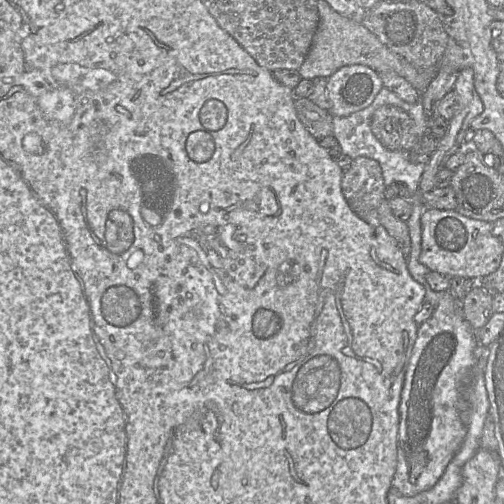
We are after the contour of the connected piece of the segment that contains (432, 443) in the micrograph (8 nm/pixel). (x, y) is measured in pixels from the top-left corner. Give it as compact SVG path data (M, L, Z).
M450 291L440 292L442 298L429 319L419 325L417 338L405 372L399 404L397 468L391 487L403 496L413 497L432 488L444 474L460 449L467 432L465 389L476 365L476 331L464 317L460 302Z

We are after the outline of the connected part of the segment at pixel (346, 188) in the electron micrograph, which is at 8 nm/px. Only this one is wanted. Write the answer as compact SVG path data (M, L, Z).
M360 156L353 159L350 168L343 173L343 195L352 211L373 226L381 225L378 209L384 199L385 184L380 164L371 158Z

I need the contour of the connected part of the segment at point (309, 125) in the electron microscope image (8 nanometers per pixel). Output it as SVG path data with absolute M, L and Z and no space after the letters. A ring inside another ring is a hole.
M295 97L294 106L299 120L317 140L333 135L333 115L309 98Z

